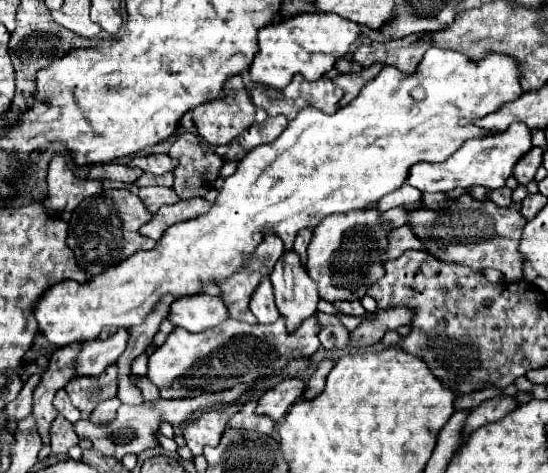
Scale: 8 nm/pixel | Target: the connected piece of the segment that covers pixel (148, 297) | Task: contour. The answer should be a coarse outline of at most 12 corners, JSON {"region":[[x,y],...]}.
{"region":[[432,45],[248,151],[206,215],[32,309],[52,345],[140,325],[264,231],[376,205],[486,137],[520,61]]}

